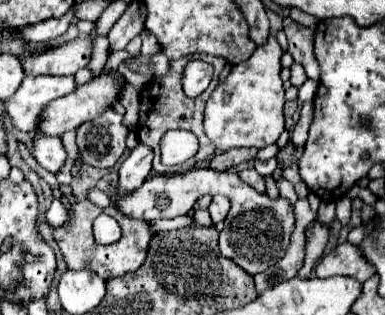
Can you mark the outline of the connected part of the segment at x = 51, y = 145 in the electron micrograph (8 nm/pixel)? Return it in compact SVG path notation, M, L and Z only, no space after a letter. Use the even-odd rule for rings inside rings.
M40 131L36 133L32 141L32 155L50 173L58 173L66 161L66 151L64 151L60 137L52 137L52 135L46 137Z

